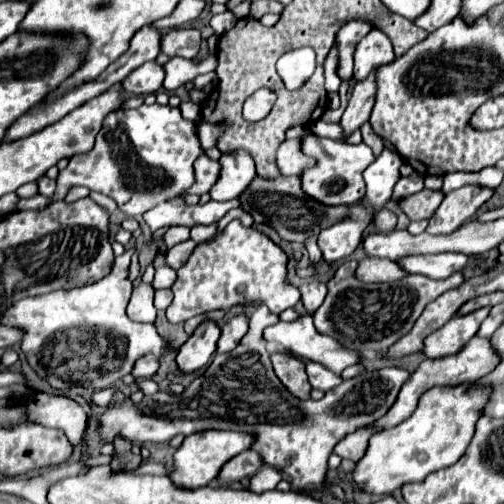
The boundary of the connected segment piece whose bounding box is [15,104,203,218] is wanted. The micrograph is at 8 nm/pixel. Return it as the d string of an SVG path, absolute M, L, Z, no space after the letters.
M143 104L137 110L111 112L103 122L93 150L73 156L69 166L59 172L53 196L47 198L37 194L33 198L19 198L15 210L43 210L51 202L63 200L73 186L87 186L89 190L113 198L121 212L135 218L155 204L181 196L191 188L195 180L193 162L201 152L193 122L183 120L179 108Z

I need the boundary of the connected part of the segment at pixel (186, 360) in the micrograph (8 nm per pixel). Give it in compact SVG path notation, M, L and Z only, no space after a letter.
M213 320L201 322L195 328L195 332L189 336L189 340L177 352L179 370L189 374L189 372L205 366L217 348L219 334L221 334L221 330Z

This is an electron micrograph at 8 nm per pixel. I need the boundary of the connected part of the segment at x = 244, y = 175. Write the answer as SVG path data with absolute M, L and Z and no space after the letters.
M243 150L221 154L219 164L221 164L219 180L215 182L215 186L211 188L209 194L217 202L233 200L255 178L255 164L253 164L249 152L243 152Z

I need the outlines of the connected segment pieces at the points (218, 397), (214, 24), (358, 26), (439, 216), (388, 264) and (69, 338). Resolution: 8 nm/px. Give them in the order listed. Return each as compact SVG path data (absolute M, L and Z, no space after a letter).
M259 304L255 312L249 318L249 332L243 336L239 346L227 354L215 354L201 376L197 376L181 394L169 394L169 392L157 392L153 396L145 396L141 404L135 406L133 400L121 398L115 400L103 414L99 414L99 436L101 442L113 442L117 436L129 440L129 442L167 442L175 434L195 434L203 430L241 430L257 436L257 442L251 446L251 450L259 452L265 460L265 464L281 470L291 480L291 490L295 492L317 492L325 490L327 484L327 458L331 456L335 444L345 438L347 434L369 426L383 418L389 408L395 404L395 398L401 390L401 386L411 376L407 370L401 368L383 368L375 372L365 372L357 378L345 380L341 386L329 390L321 400L299 400L291 396L291 392L279 382L279 378L273 372L269 352L265 348L263 330L271 324L279 322L279 316L273 314L265 304Z
M225 12L225 14L215 14L213 18L211 18L211 28L215 30L215 34L217 36L221 36L223 32L227 32L227 30L231 30L233 26L235 26L235 22L237 22L237 18L233 16L233 12Z
M351 20L337 32L337 42L339 42L339 68L337 68L337 74L339 74L339 78L351 80L355 46L371 28L373 28L373 24L367 22L367 20Z
M477 184L461 186L449 194L435 210L433 218L429 220L425 232L429 234L451 234L461 224L471 220L475 212L493 196L493 188L483 188Z
M363 258L355 270L355 276L363 282L395 282L407 276L407 272L403 272L393 260Z
M125 252L113 260L107 278L95 284L23 298L3 312L3 324L7 324L7 328L23 330L21 350L27 356L29 366L39 378L47 380L51 388L69 390L73 386L81 386L89 390L103 390L129 374L139 356L163 356L171 352L169 346L163 346L153 324L133 322L125 314L133 290L129 264L131 252Z

